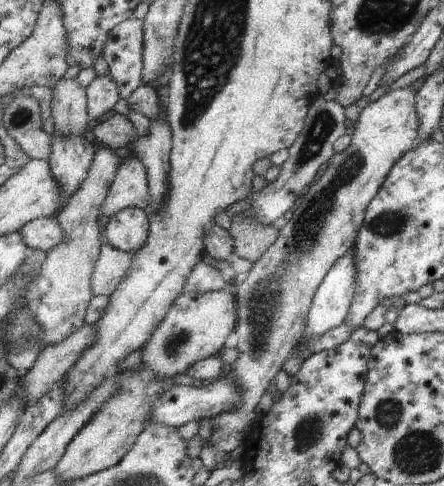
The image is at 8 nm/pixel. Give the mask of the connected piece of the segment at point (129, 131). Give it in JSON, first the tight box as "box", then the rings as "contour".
{"box":[92,113,139,150],"contour":[[[117,113],[105,122],[97,124],[92,133],[99,144],[111,150],[127,146],[129,142],[134,142],[139,138],[135,125],[124,115]]]}

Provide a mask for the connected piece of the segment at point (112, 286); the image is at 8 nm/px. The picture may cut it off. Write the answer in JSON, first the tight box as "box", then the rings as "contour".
{"box":[92,241,133,296],"contour":[[[105,241],[92,276],[95,296],[113,296],[121,286],[121,282],[127,278],[131,262],[133,262],[133,252],[119,250]]]}

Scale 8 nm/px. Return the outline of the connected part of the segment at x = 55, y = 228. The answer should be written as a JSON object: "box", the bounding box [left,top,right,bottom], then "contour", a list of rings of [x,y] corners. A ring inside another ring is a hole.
{"box":[19,217,63,251],"contour":[[[49,217],[35,219],[27,223],[21,228],[19,234],[29,248],[41,251],[55,248],[63,238],[60,222]]]}

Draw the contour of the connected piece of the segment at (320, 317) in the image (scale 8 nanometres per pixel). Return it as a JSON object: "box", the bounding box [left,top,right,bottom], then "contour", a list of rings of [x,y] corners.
{"box":[302,249,357,344],"contour":[[[351,249],[345,258],[341,258],[335,264],[335,268],[327,274],[322,287],[315,295],[307,320],[305,337],[302,339],[303,344],[307,344],[307,338],[315,334],[323,336],[347,320],[357,292],[357,278],[355,278],[357,270],[353,252]]]}

